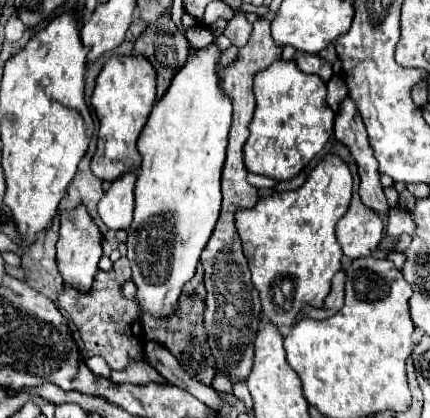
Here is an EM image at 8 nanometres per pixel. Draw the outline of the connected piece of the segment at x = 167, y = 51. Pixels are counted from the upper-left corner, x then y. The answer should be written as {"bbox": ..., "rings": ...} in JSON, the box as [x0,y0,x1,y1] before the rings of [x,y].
{"bbox":[133,16,187,100],"rings":[[[163,16],[163,20],[151,24],[135,42],[133,56],[147,58],[157,72],[157,100],[187,62],[187,46],[187,38],[177,30],[171,16]]]}

